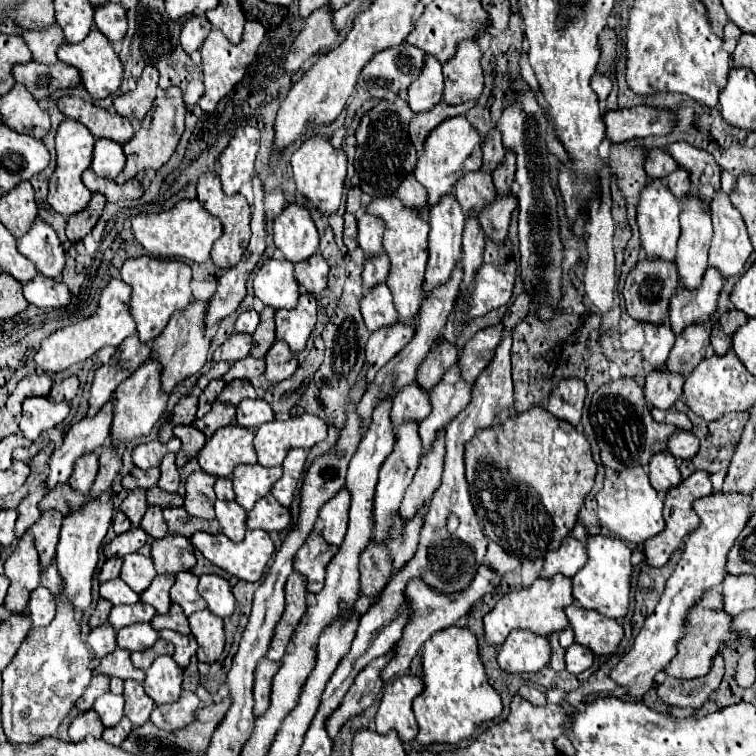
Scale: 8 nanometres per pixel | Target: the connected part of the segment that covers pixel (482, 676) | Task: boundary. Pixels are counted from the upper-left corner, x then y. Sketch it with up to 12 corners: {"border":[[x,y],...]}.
{"border":[[476,637],[422,647],[420,745],[456,745],[502,713]]}

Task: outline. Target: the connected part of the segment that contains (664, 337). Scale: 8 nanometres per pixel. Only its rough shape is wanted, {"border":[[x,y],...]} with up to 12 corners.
{"border":[[646,323],[642,355],[664,367],[674,345],[670,323]]}

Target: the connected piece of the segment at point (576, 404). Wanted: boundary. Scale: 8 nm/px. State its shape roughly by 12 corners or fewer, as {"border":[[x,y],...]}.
{"border":[[562,379],[548,397],[548,411],[578,425],[586,385]]}

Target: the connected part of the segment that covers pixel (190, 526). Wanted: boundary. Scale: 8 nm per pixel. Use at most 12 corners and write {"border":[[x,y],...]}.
{"border":[[184,507],[164,509],[172,535],[220,533],[220,525],[188,515]]}

